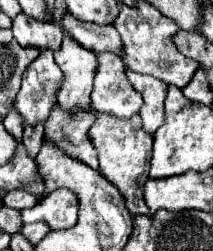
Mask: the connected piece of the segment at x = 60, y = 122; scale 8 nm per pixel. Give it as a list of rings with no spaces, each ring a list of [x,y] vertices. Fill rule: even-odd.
[[[55,104],[45,122],[45,138],[53,140],[65,154],[79,158],[91,168],[99,168],[97,154],[89,138],[89,128],[95,120],[97,114],[93,108],[75,108],[65,112],[59,104]]]

